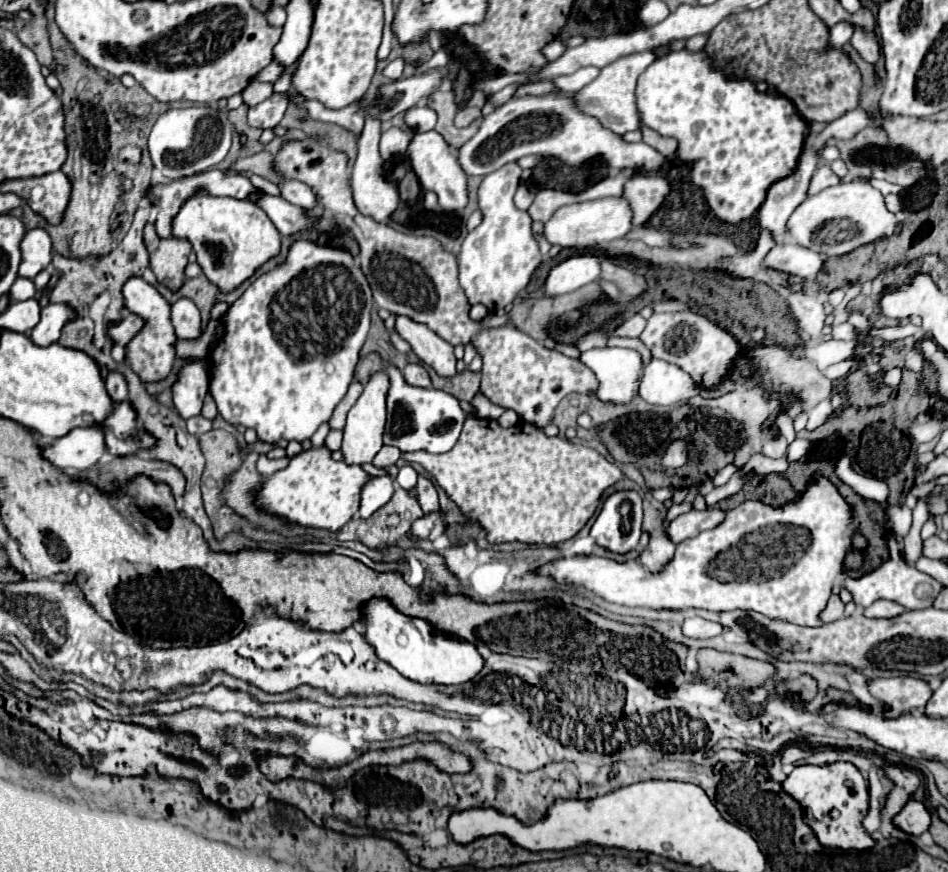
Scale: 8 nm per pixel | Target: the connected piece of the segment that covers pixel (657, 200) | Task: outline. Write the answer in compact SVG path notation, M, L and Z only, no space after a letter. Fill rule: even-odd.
M657 171L638 172L625 184L623 198L633 210L633 224L649 222L651 214L659 208L669 194L669 182Z

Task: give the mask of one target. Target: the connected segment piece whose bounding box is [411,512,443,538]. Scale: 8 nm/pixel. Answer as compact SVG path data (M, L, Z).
M443 512L425 514L423 518L415 520L415 522L413 522L413 526L411 526L411 534L413 534L413 536L417 536L417 538L427 538L427 536L431 534L431 530L433 530L433 522L435 522L435 518L437 518L439 514L443 514Z

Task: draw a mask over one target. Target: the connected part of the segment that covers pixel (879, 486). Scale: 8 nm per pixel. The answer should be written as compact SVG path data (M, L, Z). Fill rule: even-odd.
M871 476L863 478L859 482L859 486L855 488L855 492L859 496L869 498L869 500L875 500L875 502L885 502L887 500L887 494L889 494L887 484L883 480L877 480L877 478L871 478Z

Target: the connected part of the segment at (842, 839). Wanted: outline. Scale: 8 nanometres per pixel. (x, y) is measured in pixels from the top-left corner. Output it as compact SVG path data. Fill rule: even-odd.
M851 762L797 766L781 786L805 808L805 820L823 846L841 850L867 850L875 844L871 834L863 828L863 818L869 814L869 786L863 774ZM833 808L839 810L839 818L829 816Z

